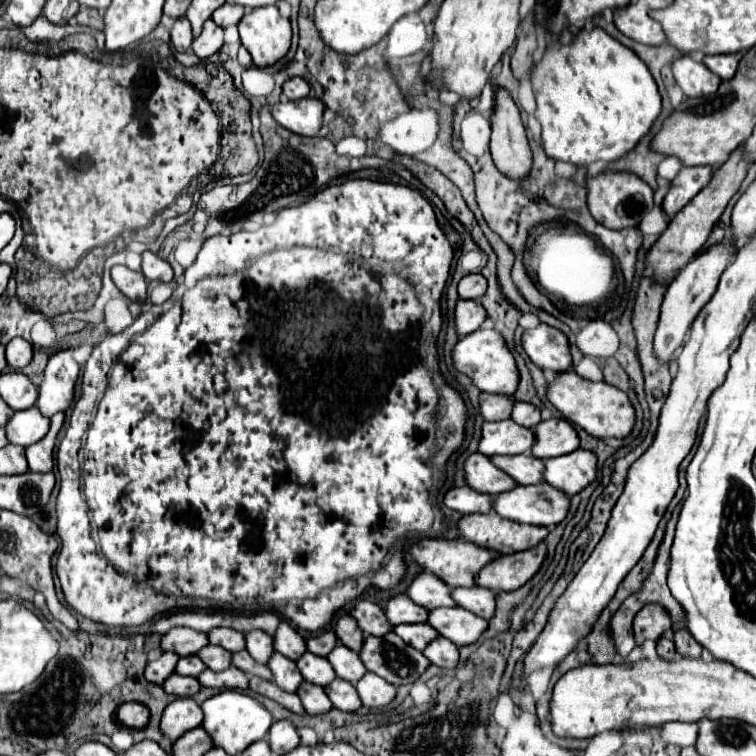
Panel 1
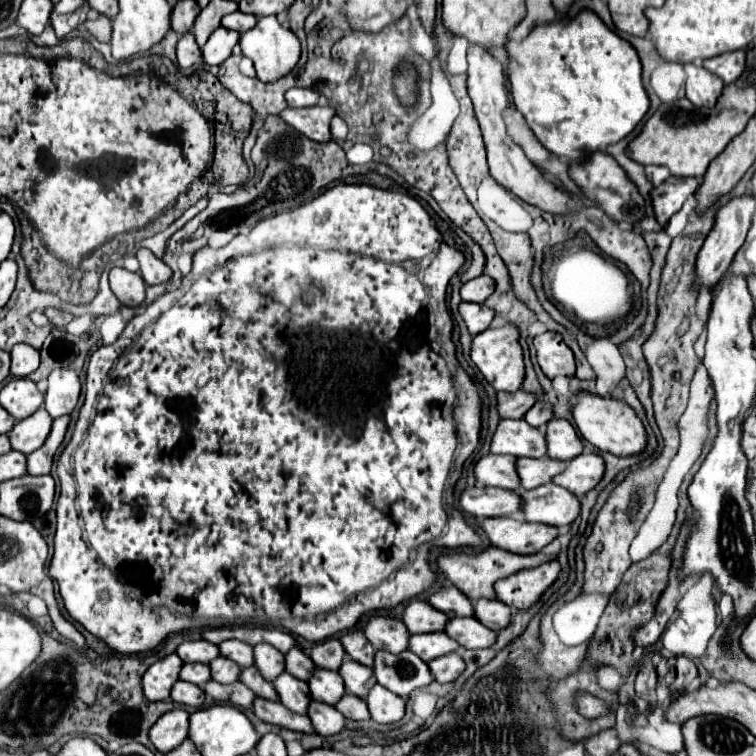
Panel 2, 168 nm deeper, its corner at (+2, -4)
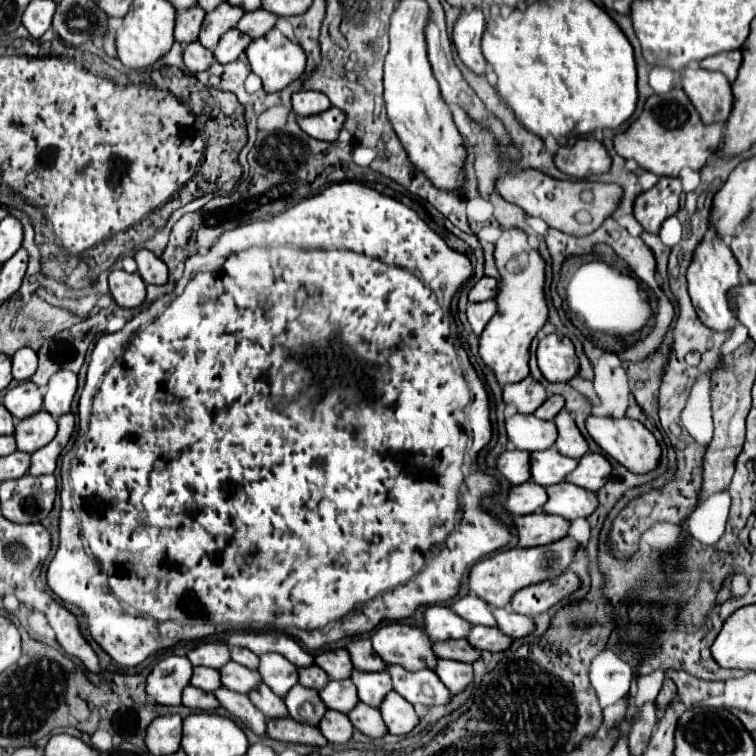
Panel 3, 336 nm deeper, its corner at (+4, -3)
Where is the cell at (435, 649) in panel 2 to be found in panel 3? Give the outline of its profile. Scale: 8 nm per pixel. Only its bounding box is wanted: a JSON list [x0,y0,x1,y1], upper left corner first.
[433,639,479,663]

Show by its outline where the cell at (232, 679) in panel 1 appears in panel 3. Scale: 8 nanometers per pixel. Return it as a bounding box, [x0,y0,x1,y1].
[215,687,267,737]

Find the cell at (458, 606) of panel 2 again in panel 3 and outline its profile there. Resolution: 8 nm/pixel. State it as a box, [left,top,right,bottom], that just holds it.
[451,595,497,627]

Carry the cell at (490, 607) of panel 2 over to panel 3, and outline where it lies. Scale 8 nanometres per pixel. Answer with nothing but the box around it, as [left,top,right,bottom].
[493,609,535,639]

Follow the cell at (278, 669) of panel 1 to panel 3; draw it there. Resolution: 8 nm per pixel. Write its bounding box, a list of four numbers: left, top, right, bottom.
[285,685,327,727]

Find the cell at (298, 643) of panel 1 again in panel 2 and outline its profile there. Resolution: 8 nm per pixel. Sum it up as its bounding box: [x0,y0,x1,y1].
[285,646,315,680]

